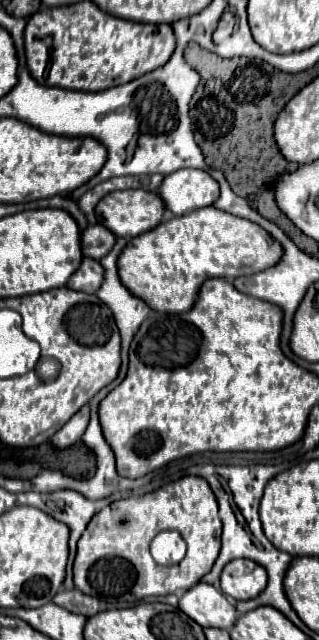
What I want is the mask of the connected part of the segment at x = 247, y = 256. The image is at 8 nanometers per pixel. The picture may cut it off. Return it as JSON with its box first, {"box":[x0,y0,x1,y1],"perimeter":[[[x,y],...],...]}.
{"box":[117,207,283,315],"perimeter":[[[201,207],[195,209],[193,213],[181,215],[181,217],[171,217],[169,221],[159,223],[155,229],[137,235],[129,239],[125,249],[121,251],[117,259],[117,271],[121,283],[139,299],[143,299],[153,311],[159,313],[169,313],[169,315],[179,315],[185,313],[189,307],[193,307],[197,299],[197,287],[205,279],[211,277],[223,277],[223,279],[237,279],[239,269],[241,275],[253,275],[257,271],[263,271],[267,267],[273,267],[283,255],[281,245],[267,235],[265,229],[257,227],[255,223],[235,217],[231,213],[225,213],[215,207]]]}

